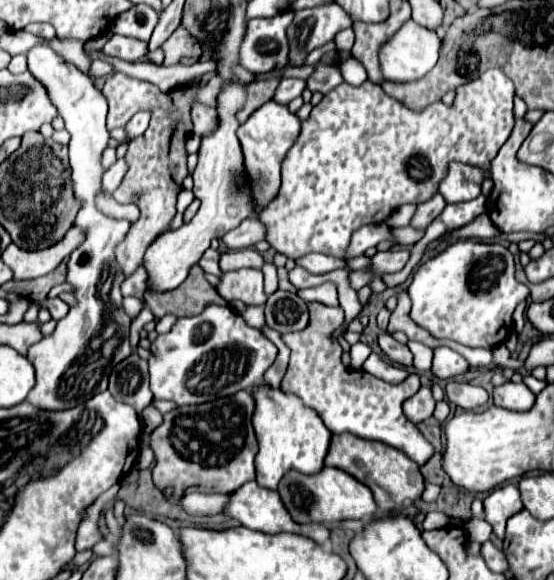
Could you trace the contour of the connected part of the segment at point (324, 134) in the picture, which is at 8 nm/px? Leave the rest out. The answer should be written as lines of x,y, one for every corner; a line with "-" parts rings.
488,69
486,73
482,73
482,77
462,85
456,89
456,99
452,107
446,107
442,101
428,105
428,109
416,113
408,107
404,107
400,101
396,101
394,97
386,95
384,89
372,81
362,83
360,87
352,87
348,83
338,85
336,89
332,89
330,93
324,95
324,99
320,101
320,105
316,105
310,113
310,117
306,121
302,121
302,133
300,133
300,141
296,141
296,145
288,151
288,157
284,159
282,165
282,187
280,187
280,197
276,201
272,201
272,205
268,205
268,209
264,209
264,213
260,213
260,221
264,221
268,225
268,243
280,251
282,255
290,257
290,259
300,259
308,253
324,253
324,255
334,255
344,259
344,253
350,245
350,237
356,229
360,229
366,223
380,223
386,221
394,209
398,209
404,203
424,203
428,201
438,189
436,185
444,179
444,173
448,171
448,163
450,161
460,161
460,163
472,163
472,165
480,165
482,169
490,169
490,161
496,157
496,153
500,151
500,147
506,143
506,139
512,133
514,127
514,115
512,115
512,105
514,105
514,83
512,79
502,71
502,69

